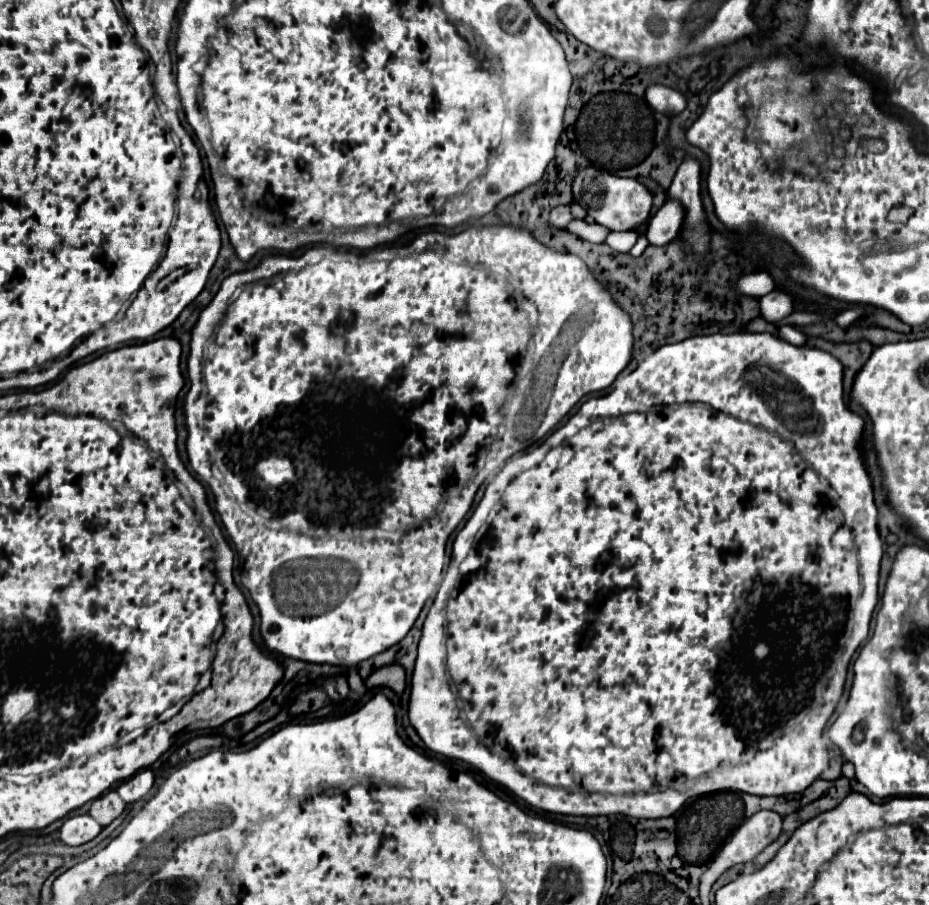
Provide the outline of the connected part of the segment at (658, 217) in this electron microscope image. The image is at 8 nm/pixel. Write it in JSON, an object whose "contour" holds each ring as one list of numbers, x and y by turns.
{"contour":[[666,200,666,204,648,222,648,242,654,246,664,246,672,242,682,228,684,206,678,200]]}

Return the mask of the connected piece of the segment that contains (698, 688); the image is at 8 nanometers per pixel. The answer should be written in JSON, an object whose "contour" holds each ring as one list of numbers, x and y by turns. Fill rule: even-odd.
{"contour":[[736,332,736,334,712,334,712,336,692,336,692,338,688,338,688,340,682,340,682,342,678,342,678,344,668,344,668,346,662,346,662,348,658,348,658,350,656,350,656,352,654,352,654,354,650,354,650,356,648,356,648,358,646,358,646,360,644,360,644,362,640,362,640,364,638,364,638,368,636,368,636,370,634,370,634,372,632,372,632,374,628,374,628,376,622,376,622,378,618,378,618,380,616,380,616,386,614,386,614,390,612,390,612,392,610,392,610,394,606,394,606,396,602,396,602,398,590,398,590,400,588,400,588,402,584,402,584,404,582,404,582,406,580,406,580,410,578,410,578,412,576,412,576,414,574,414,574,416,572,416,572,418,570,418,570,420,568,420,568,424,566,424,566,426,564,426,564,428,558,428,558,430,556,430,556,432,554,432,554,434,552,434,552,436,550,436,550,438,546,438,546,442,543,442,543,441,542,441,542,442,541,442,541,443,539,443,539,444,536,444,536,445,532,445,532,446,530,446,530,447,529,447,529,448,528,448,528,450,527,450,527,451,526,451,526,452,525,452,525,453,524,453,524,454,523,454,523,455,522,455,522,456,520,456,520,457,519,457,519,458,517,458,517,457,511,457,511,458,509,458,509,459,508,459,508,460,507,460,507,462,506,462,506,464,505,464,505,466,504,466,504,470,501,470,501,472,500,472,500,473,499,473,499,474,498,474,498,475,497,475,497,476,496,476,496,477,495,477,495,478,494,478,494,480,492,480,492,482,490,482,490,484,488,484,488,485,487,485,487,486,486,486,486,492,484,492,484,498,482,498,482,500,480,500,480,504,478,504,478,506,476,506,476,510,474,510,474,512,472,512,472,516,470,516,470,518,468,518,468,522,466,522,466,524,464,524,464,528,462,528,462,530,460,530,460,532,458,532,458,534,456,534,456,538,454,538,454,548,452,548,452,558,450,558,450,564,449,564,449,568,448,568,448,570,447,570,447,572,446,572,446,574,445,574,445,576,444,576,444,579,443,579,443,580,442,580,442,582,441,582,441,586,440,586,440,589,439,589,439,592,438,592,438,594,437,594,437,596,436,596,436,600,434,600,434,604,432,604,432,606,431,606,431,608,430,608,430,612,428,612,428,618,426,618,426,619,425,619,425,621,424,621,424,624,423,624,423,627,422,627,422,636,421,636,421,638,420,638,420,644,418,644,418,658,416,658,416,668,414,668,414,676,412,676,412,694,410,694,410,708,408,708,408,718,410,718,410,726,412,726,412,728,414,728,414,730,416,730,416,732,418,732,418,736,420,736,420,738,422,738,422,742,424,742,424,744,426,744,426,748,428,748,428,750,432,750,432,752,436,752,436,754,441,754,441,755,442,755,442,756,446,756,446,758,454,758,454,760,464,760,464,762,468,762,468,764,472,764,472,766,473,766,473,767,474,767,474,768,476,768,476,769,477,769,477,770,478,770,478,771,480,771,480,772,481,772,481,773,483,773,483,774,484,774,484,775,485,775,485,776,486,776,486,777,487,777,487,778,489,778,489,779,490,779,490,780,491,780,491,781,493,781,493,782,494,782,494,783,496,783,496,784,497,784,497,785,499,785,499,786,501,786,501,787,503,787,503,788,505,788,505,789,506,789,506,790,507,790,507,791,508,791,508,792,510,792,510,793,511,793,511,794,514,794,514,796,516,796,516,797,518,797,518,798,522,798,522,800,526,800,526,802,528,802,528,804,529,804,529,805,530,805,530,806,532,806,532,807,533,807,533,808,534,808,534,809,537,809,537,810,544,810,544,812,552,812,552,814,566,814,566,816,610,816,610,814,624,814,624,816,632,816,632,818,668,818,668,817,669,817,669,816,672,816,672,815,673,815,673,814,674,814,674,813,675,813,675,812,676,812,676,811,679,811,679,810,680,810,680,809,681,809,681,807,683,807,683,806,684,806,684,805,685,805,685,803,686,803,686,802,687,802,687,801,688,801,688,800,689,800,689,799,695,799,695,798,697,798,697,797,701,797,701,796,704,796,704,795,706,795,706,794,710,794,710,793,714,793,714,792,722,792,722,790,730,790,730,792,746,792,746,794,756,794,756,796,784,796,784,794,796,794,796,792,804,792,804,790,806,790,806,788,808,788,808,786,810,786,810,784,812,784,812,782,814,782,814,780,816,780,816,778,818,778,818,776,820,776,820,774,822,774,822,772,824,772,824,770,826,770,826,768,828,768,828,750,826,750,826,744,824,744,824,740,823,740,823,731,824,731,824,729,825,729,825,728,826,728,826,722,828,722,828,721,829,721,829,719,830,719,830,716,832,716,832,712,835,712,835,710,836,710,836,709,837,709,837,707,838,707,838,704,839,704,839,702,840,702,840,701,841,701,841,699,842,699,842,696,843,696,843,691,844,691,844,682,846,682,846,670,848,670,848,667,849,667,849,665,850,665,850,662,851,662,851,660,852,660,852,656,854,656,854,652,856,652,856,650,858,650,858,646,860,646,860,644,862,644,862,643,864,643,864,640,866,640,866,638,867,638,867,637,868,637,868,626,870,626,870,618,872,618,872,612,874,612,874,608,876,608,876,604,878,604,878,600,879,600,879,595,878,595,878,582,879,582,879,573,880,573,880,560,882,560,882,540,880,540,880,534,878,534,878,506,876,506,876,500,874,500,874,488,872,488,872,478,870,478,870,472,868,472,868,466,866,466,866,462,864,462,864,452,862,452,862,442,864,442,864,424,866,424,866,422,864,422,864,418,862,418,862,416,860,416,860,414,856,414,856,412,852,412,852,410,850,410,850,406,848,406,848,404,846,404,846,400,844,400,844,368,842,368,842,364,840,364,840,360,838,360,838,358,834,358,834,356,832,356,832,354,828,354,828,352,824,352,824,350,818,350,818,348,798,348,798,346,792,346,792,344,788,344,788,342,784,342,784,340,780,340,780,338,776,338,776,336,772,336,772,334,768,334,768,332,760,332,760,334,756,334,756,332],[480,524,484,524,484,526,482,526,482,532,480,532,480,534,478,534,478,538,476,538,476,542,474,542,474,544,472,544,472,548,470,548,470,544,468,544,468,542,472,542,472,536,476,536,476,532,478,532,478,530,480,530],[450,680,452,680,452,684,454,684,454,686,456,686,456,694,458,694,458,698,460,698,460,702,462,702,462,710,464,710,464,714,466,714,466,718,468,718,468,726,470,726,470,728,472,728,472,732,470,732,470,730,468,730,468,726,466,726,466,724,464,724,464,722,462,722,462,720,460,720,460,714,458,714,458,704,456,704,456,696,454,696,454,690,452,690,452,686,450,686],[818,701,819,701,819,702,821,702,821,703,822,703,822,704,821,704,821,708,820,708,820,711,819,711,819,716,817,716,817,718,815,718,815,720,810,720,810,721,805,721,805,723,804,723,804,721,802,721,802,722,803,722,803,723,796,723,796,722,794,722,794,721,795,721,795,720,798,720,798,718,796,718,796,717,797,717,797,716,796,716,796,715,794,715,794,714,796,714,796,712,800,712,800,714,802,714,802,712,804,712,804,710,808,710,808,708,810,708,810,704,814,704,814,702,818,702]]}

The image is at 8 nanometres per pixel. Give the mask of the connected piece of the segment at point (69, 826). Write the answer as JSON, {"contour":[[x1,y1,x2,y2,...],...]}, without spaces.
{"contour":[[84,814,84,816,72,816,68,818,62,828,60,828,60,840,66,844,66,846,82,846,90,840,94,840,98,834,100,834,100,824]]}

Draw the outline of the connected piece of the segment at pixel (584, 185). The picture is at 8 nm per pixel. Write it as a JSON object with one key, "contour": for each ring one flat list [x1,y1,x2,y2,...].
{"contour":[[584,168,574,178,574,200,582,204,588,214,602,226,614,232,634,232,650,218,652,194,650,190,634,178,618,178,608,172,600,172,596,168]]}

